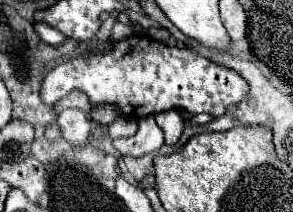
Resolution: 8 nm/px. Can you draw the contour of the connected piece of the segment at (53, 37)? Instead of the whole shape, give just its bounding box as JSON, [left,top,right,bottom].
[34,23,68,45]

